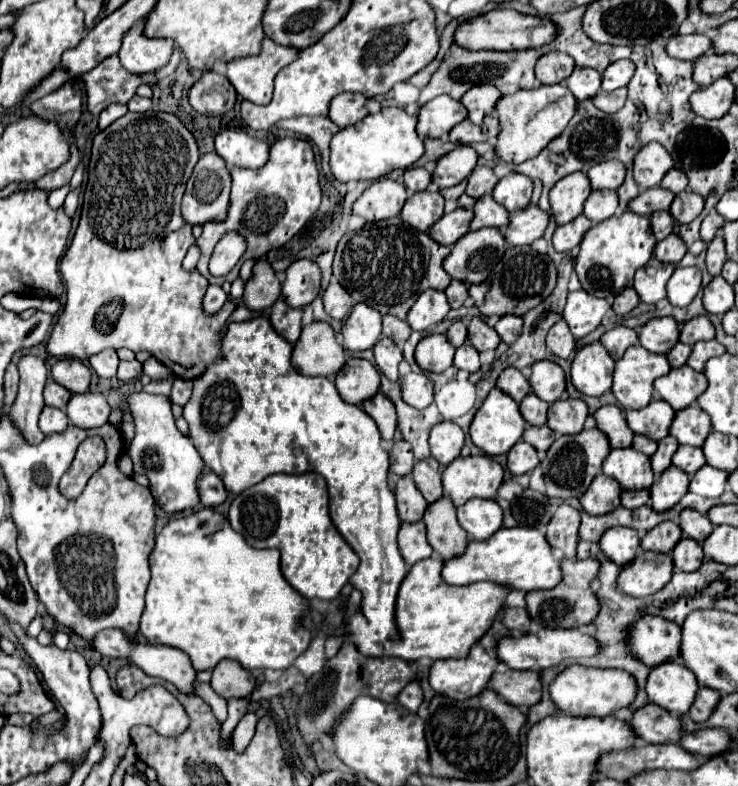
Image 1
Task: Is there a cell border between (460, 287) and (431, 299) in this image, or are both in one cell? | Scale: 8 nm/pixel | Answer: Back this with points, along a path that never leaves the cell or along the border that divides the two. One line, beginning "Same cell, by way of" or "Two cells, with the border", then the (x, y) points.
Two cells, with the border (445, 291), (445, 294), (447, 295), (447, 300), (449, 301), (449, 304), (451, 305), (452, 309)

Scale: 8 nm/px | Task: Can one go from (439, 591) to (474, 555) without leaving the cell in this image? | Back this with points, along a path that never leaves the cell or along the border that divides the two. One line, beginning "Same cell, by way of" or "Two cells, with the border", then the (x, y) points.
Two cells, with the border (444, 561), (441, 576), (447, 584), (457, 586), (468, 586), (480, 581), (489, 581), (497, 584), (506, 584), (510, 587), (513, 587), (514, 589)

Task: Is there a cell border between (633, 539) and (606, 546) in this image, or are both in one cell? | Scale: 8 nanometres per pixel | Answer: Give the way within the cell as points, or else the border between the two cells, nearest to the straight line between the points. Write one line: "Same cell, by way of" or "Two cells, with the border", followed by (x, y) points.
Same cell, by way of (620, 540)

